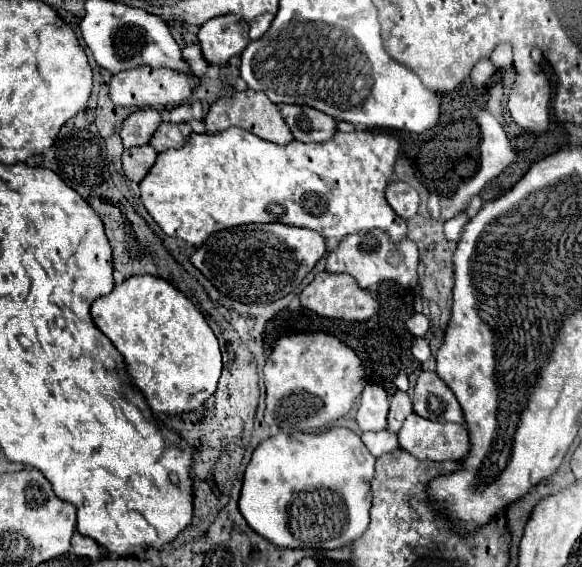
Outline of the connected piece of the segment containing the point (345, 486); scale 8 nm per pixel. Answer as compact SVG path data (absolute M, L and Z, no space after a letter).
M332 427L330 431L324 431L324 433L278 433L278 435L270 437L270 439L266 439L266 441L262 441L254 449L252 459L246 465L242 493L240 493L240 511L242 511L244 519L248 521L248 525L256 533L260 533L264 539L272 541L274 545L290 547L290 549L308 549L308 547L314 547L314 549L338 549L342 545L348 545L348 543L356 541L366 531L366 527L370 523L370 501L372 501L370 481L372 481L372 475L374 475L374 461L376 461L374 455L366 449L360 435L356 435L354 431L344 429L344 427Z

